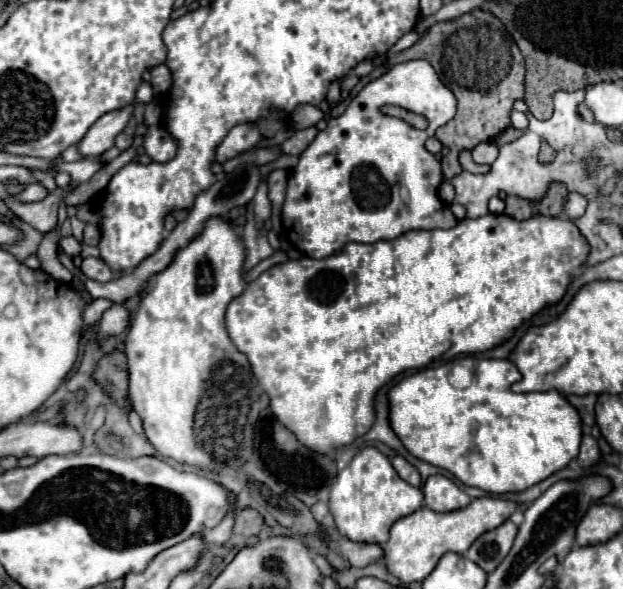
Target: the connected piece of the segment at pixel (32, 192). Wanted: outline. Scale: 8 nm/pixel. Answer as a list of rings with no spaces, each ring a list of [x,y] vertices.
[[[32,183],[22,193],[18,193],[16,199],[28,203],[28,201],[42,201],[46,195],[48,195],[48,189],[42,183]]]

